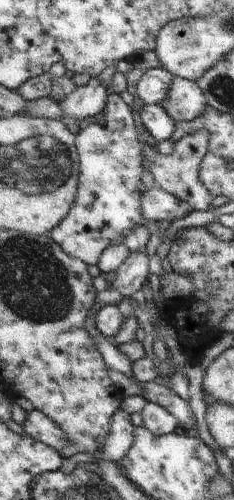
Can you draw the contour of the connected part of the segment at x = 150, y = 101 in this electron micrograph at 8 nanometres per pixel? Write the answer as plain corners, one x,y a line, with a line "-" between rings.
151,69
147,71
141,81
137,83
137,91
139,91
139,99
145,105
161,105
169,95
171,95
171,85
173,79
177,75
173,75
167,69

